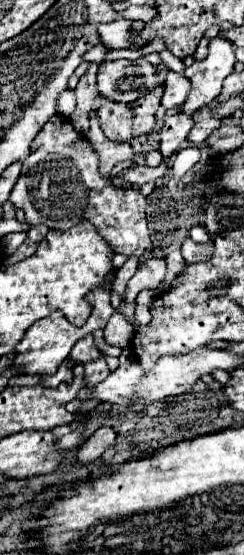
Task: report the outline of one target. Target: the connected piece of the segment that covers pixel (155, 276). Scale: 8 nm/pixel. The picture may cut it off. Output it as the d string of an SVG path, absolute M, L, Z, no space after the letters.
M150 251L146 263L143 264L143 266L139 266L137 272L135 272L135 276L127 282L127 288L125 288L125 292L123 292L122 302L118 310L123 313L135 330L138 327L134 318L137 294L139 294L143 288L157 290L159 284L164 280L165 271L165 260L155 258Z

